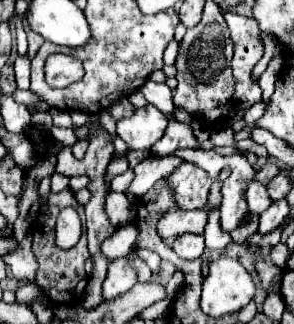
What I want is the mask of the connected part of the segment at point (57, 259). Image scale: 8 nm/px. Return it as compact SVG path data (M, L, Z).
M65 188L59 194L51 194L49 196L49 206L45 210L41 210L41 214L35 218L33 222L33 256L39 262L39 270L37 270L37 286L51 298L51 302L55 304L71 304L71 302L81 302L85 286L87 286L87 274L85 274L85 260L89 258L89 250L87 249L87 234L83 228L83 236L79 240L79 244L71 250L61 250L55 244L55 220L57 220L57 212L59 208L71 206L75 208L79 214L83 214L83 206L77 202L75 194L71 188Z

